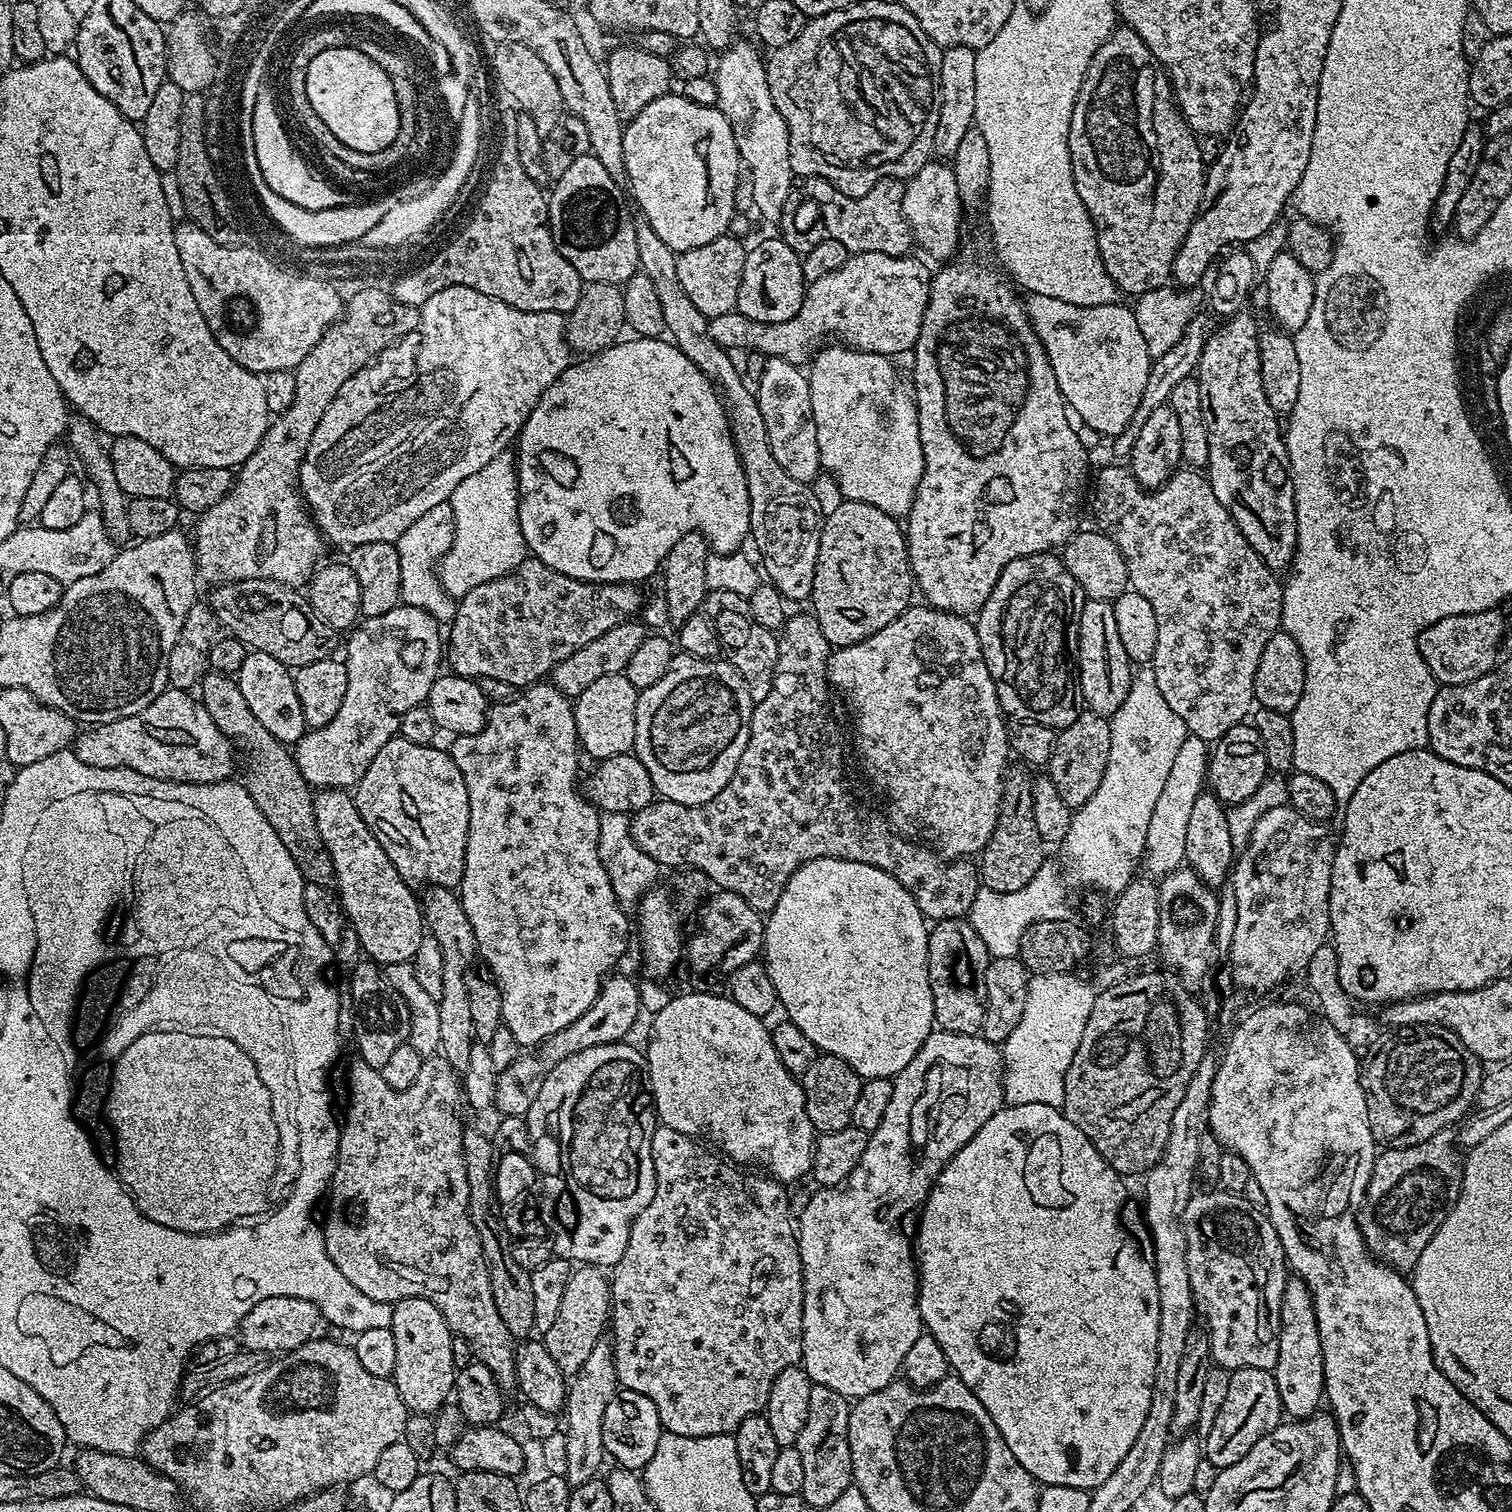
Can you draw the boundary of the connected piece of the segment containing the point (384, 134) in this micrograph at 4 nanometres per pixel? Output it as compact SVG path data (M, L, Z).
M355 46L351 52L323 52L320 60L313 62L312 72L308 72L306 90L308 96L312 96L312 105L316 108L316 112L320 112L322 122L330 125L331 132L336 132L336 142L350 150L380 151L396 142L401 135L400 112L390 78L387 77L383 66L374 62L371 55L367 51L362 52L359 47Z

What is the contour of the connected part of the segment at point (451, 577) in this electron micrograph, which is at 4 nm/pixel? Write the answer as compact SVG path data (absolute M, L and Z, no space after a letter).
M511 451L490 458L482 470L462 478L452 491L451 505L454 510L454 542L440 561L440 580L449 596L459 598L474 586L502 578L513 572L526 558L526 545L518 518L520 505L520 478L518 460Z

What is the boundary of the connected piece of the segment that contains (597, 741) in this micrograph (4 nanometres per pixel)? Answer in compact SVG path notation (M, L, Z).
M621 674L598 678L598 682L586 686L586 690L575 697L576 739L579 747L593 756L593 761L599 762L633 751L637 695L638 689Z

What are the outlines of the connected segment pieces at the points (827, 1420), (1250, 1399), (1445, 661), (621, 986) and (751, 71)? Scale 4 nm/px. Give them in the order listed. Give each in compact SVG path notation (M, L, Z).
M813 1384L810 1410L806 1410L806 1426L802 1426L802 1434L798 1434L794 1445L798 1454L802 1454L804 1477L800 1495L809 1509L830 1505L853 1485L848 1441L849 1407L849 1401L842 1394L830 1390L830 1386Z
M1237 1368L1229 1375L1226 1400L1207 1429L1203 1459L1212 1463L1217 1470L1234 1466L1234 1462L1246 1458L1246 1454L1250 1454L1252 1448L1280 1423L1282 1409L1275 1375L1267 1368Z
M1491 608L1486 612L1442 618L1420 635L1420 653L1426 666L1430 666L1430 674L1434 674L1437 685L1465 684L1482 678L1496 667L1502 656L1506 631L1502 613Z
M609 975L605 979L604 986L600 989L598 998L590 1006L587 1016L570 1022L570 1026L566 1026L566 1030L558 1030L553 1036L543 1040L541 1044L535 1045L534 1050L525 1051L511 1066L503 1069L497 1075L495 1111L504 1112L502 1114L505 1117L527 1117L530 1106L534 1106L534 1098L538 1094L540 1083L544 1081L550 1070L554 1070L554 1066L558 1066L558 1062L570 1058L570 1054L578 1054L578 1050L590 1050L590 1046L595 1044L614 1044L627 1037L624 1035L635 1026L636 1019L640 1016L640 992L636 989L636 984L630 977L616 975Z
M740 38L723 49L719 53L720 61L717 64L715 61L714 64L714 79L718 86L720 113L732 124L734 142L738 146L738 154L746 169L746 180L752 183L752 204L760 211L762 219L776 222L779 221L782 210L786 206L786 198L794 190L794 184L792 184L794 177L790 166L790 142L786 122L782 118L782 114L778 114L778 110L774 106L774 98L770 98L765 57L763 55L760 57L761 49L755 43L752 44L747 44L743 38Z

